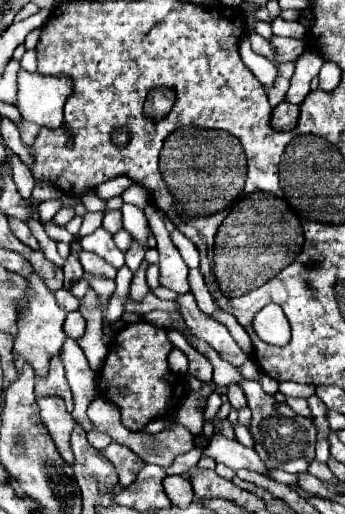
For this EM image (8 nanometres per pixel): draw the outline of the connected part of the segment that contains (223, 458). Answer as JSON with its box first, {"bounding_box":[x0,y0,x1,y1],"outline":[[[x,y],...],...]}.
{"bounding_box":[202,436,268,476],"outline":[[[216,436],[210,440],[210,444],[206,446],[206,450],[202,452],[202,456],[210,456],[220,464],[226,464],[228,468],[232,468],[234,472],[246,468],[246,470],[254,470],[258,474],[268,476],[268,468],[264,466],[264,462],[258,458],[254,448],[246,448],[236,440],[228,440],[224,436]]]}

